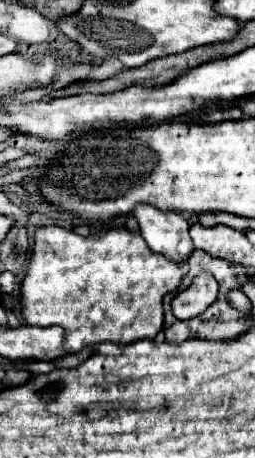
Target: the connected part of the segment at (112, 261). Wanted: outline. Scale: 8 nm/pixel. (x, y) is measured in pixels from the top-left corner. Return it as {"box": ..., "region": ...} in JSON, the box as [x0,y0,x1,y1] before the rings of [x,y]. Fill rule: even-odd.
{"box":[22,225,184,353],"region":[[[56,225],[40,227],[34,233],[32,259],[30,259],[26,277],[22,281],[22,305],[24,305],[22,313],[24,313],[24,319],[26,319],[28,325],[62,325],[66,329],[66,345],[64,347],[66,347],[68,353],[76,353],[86,345],[104,343],[104,341],[126,345],[126,343],[134,343],[134,341],[142,339],[153,340],[158,335],[158,331],[162,329],[162,297],[170,291],[176,291],[182,283],[182,277],[184,277],[184,273],[182,273],[180,265],[176,261],[162,257],[160,253],[154,253],[150,247],[144,247],[142,235],[138,231],[130,231],[130,229],[122,227],[122,229],[108,229],[108,231],[102,231],[102,233],[96,233],[96,235],[82,237],[82,235],[78,235],[78,233],[74,233],[72,229],[66,229],[66,227],[56,227]]]}

